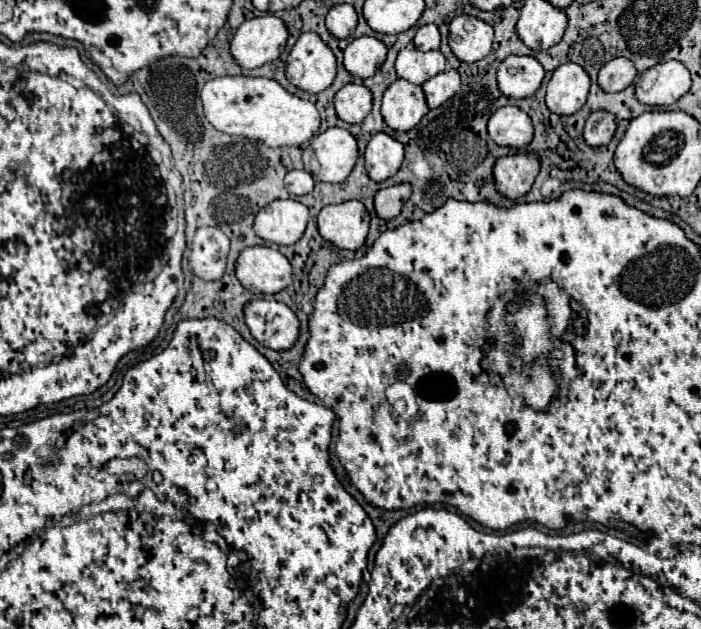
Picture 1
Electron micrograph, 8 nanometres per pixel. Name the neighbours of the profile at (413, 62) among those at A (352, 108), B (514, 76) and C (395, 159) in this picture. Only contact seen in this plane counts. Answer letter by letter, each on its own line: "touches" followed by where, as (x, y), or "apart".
A: apart
B: apart
C: apart

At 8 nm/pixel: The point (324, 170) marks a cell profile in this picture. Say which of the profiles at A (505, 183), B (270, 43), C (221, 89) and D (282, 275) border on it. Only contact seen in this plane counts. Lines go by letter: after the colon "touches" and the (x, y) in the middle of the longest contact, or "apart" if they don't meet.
A: apart
B: apart
C: touches (311, 138)
D: apart

